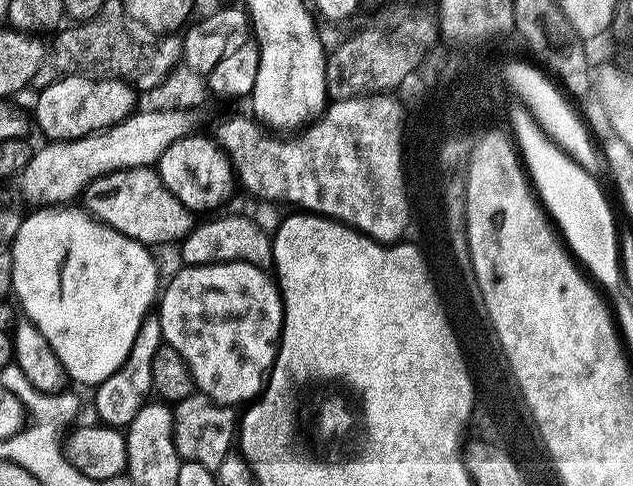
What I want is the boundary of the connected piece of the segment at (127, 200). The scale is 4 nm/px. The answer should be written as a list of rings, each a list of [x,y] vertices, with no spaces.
[[[130,168],[104,174],[85,187],[84,198],[84,209],[92,217],[136,242],[175,242],[195,225],[194,215],[165,187],[161,175],[153,168]]]

